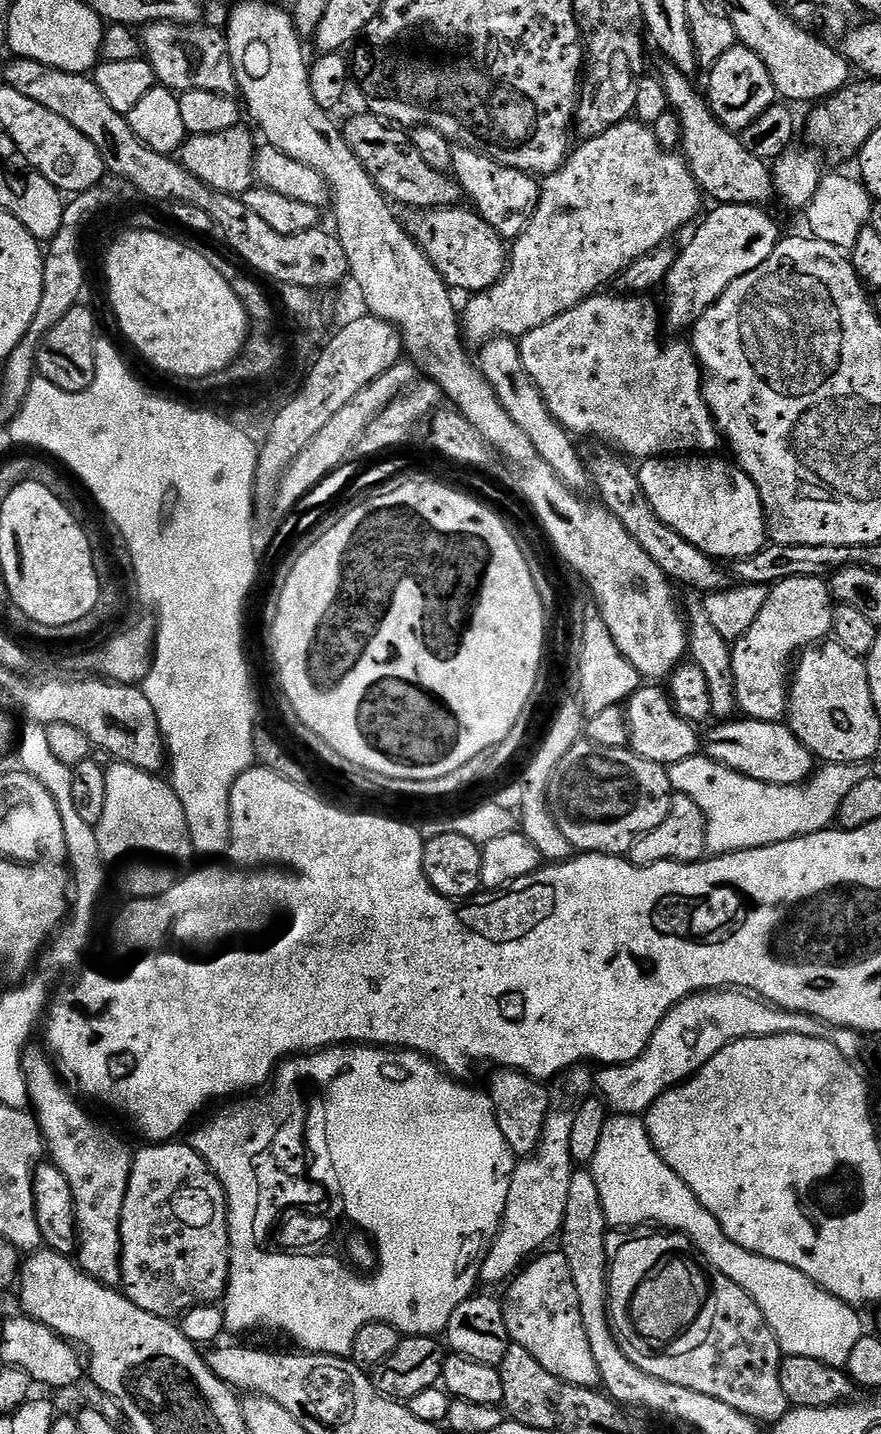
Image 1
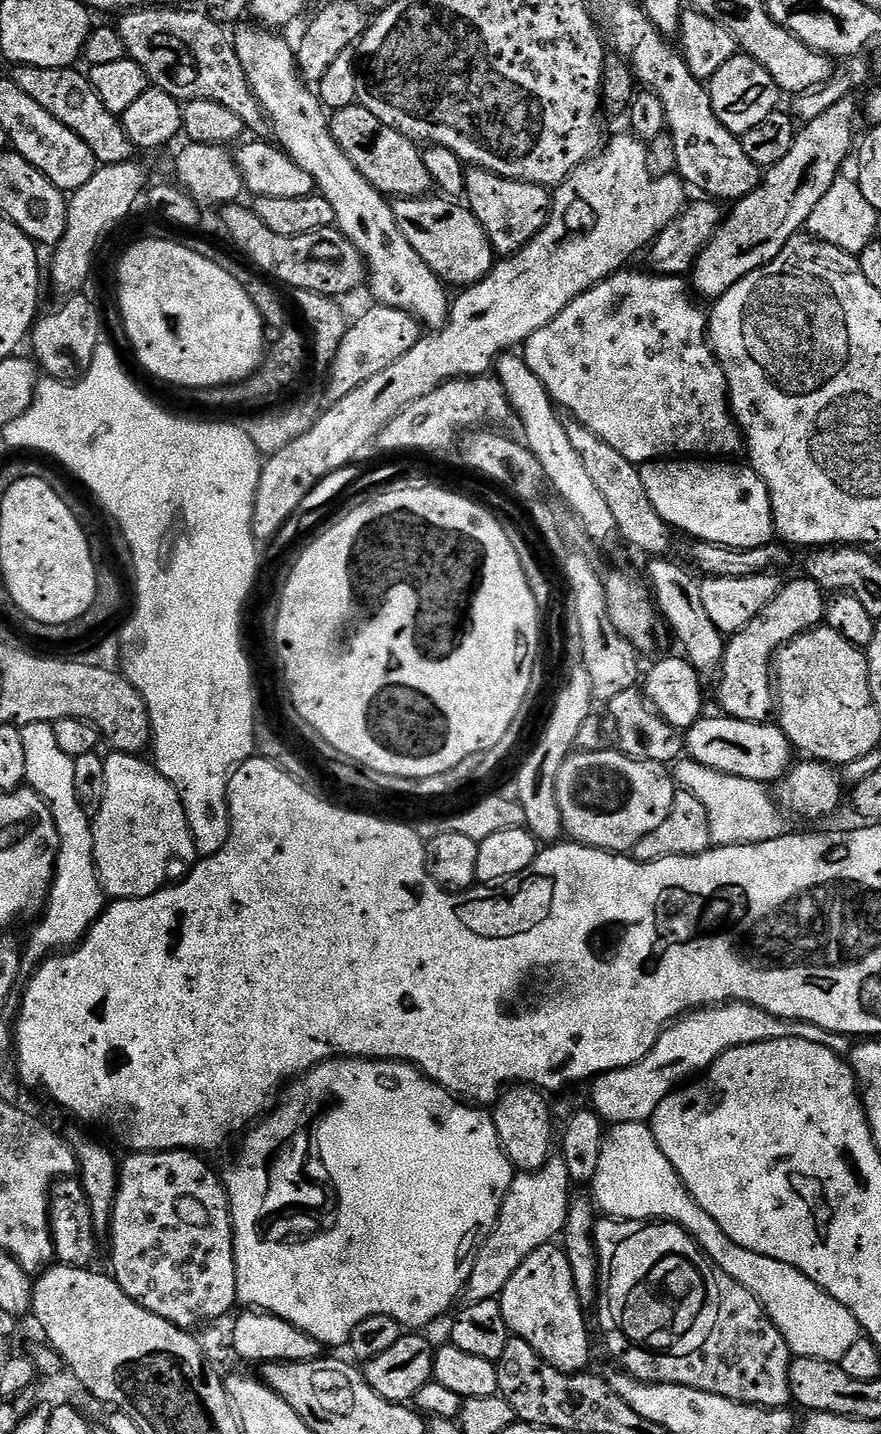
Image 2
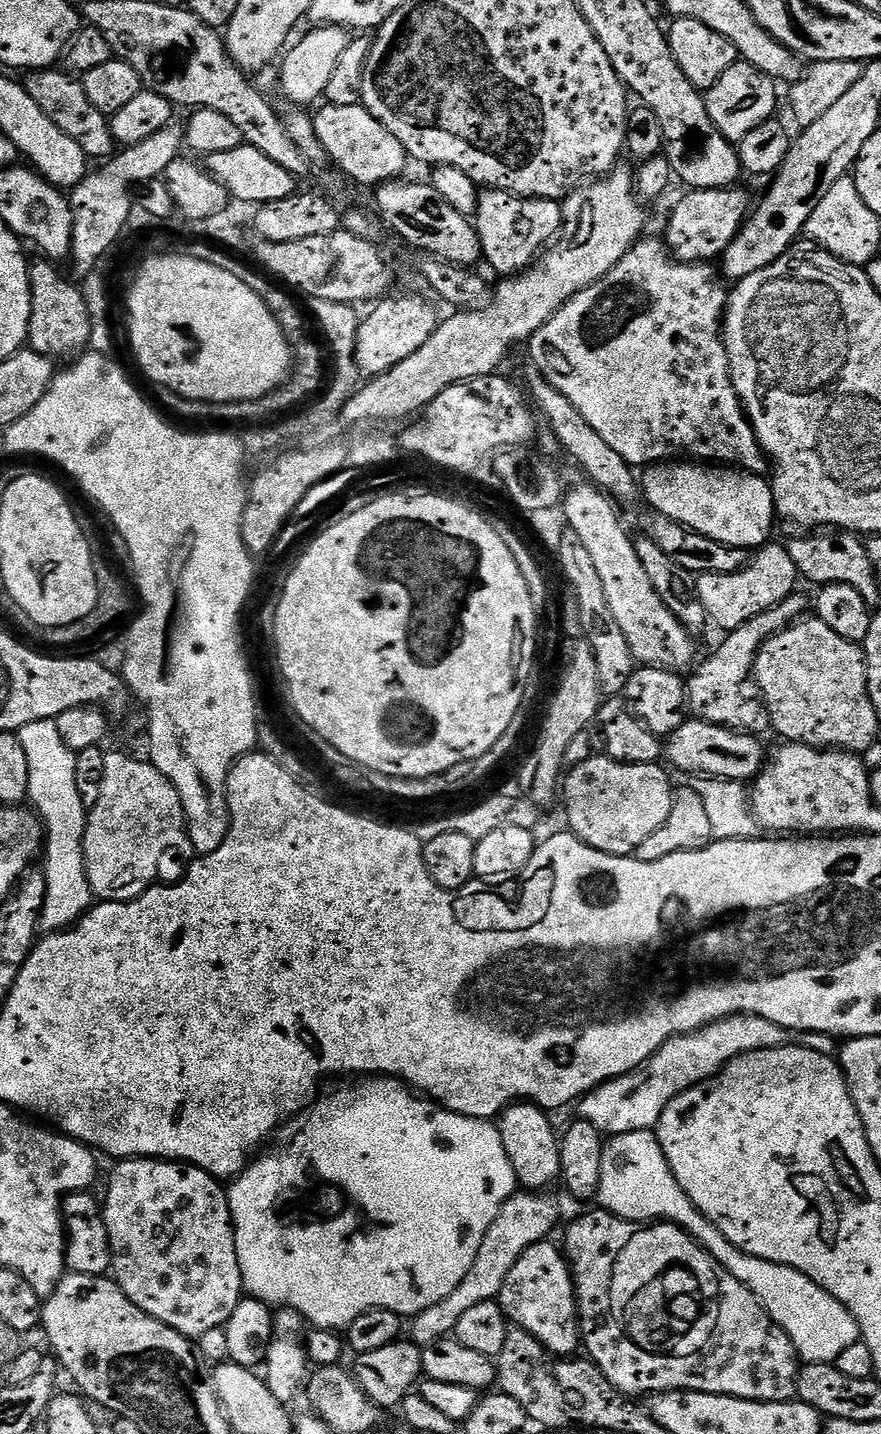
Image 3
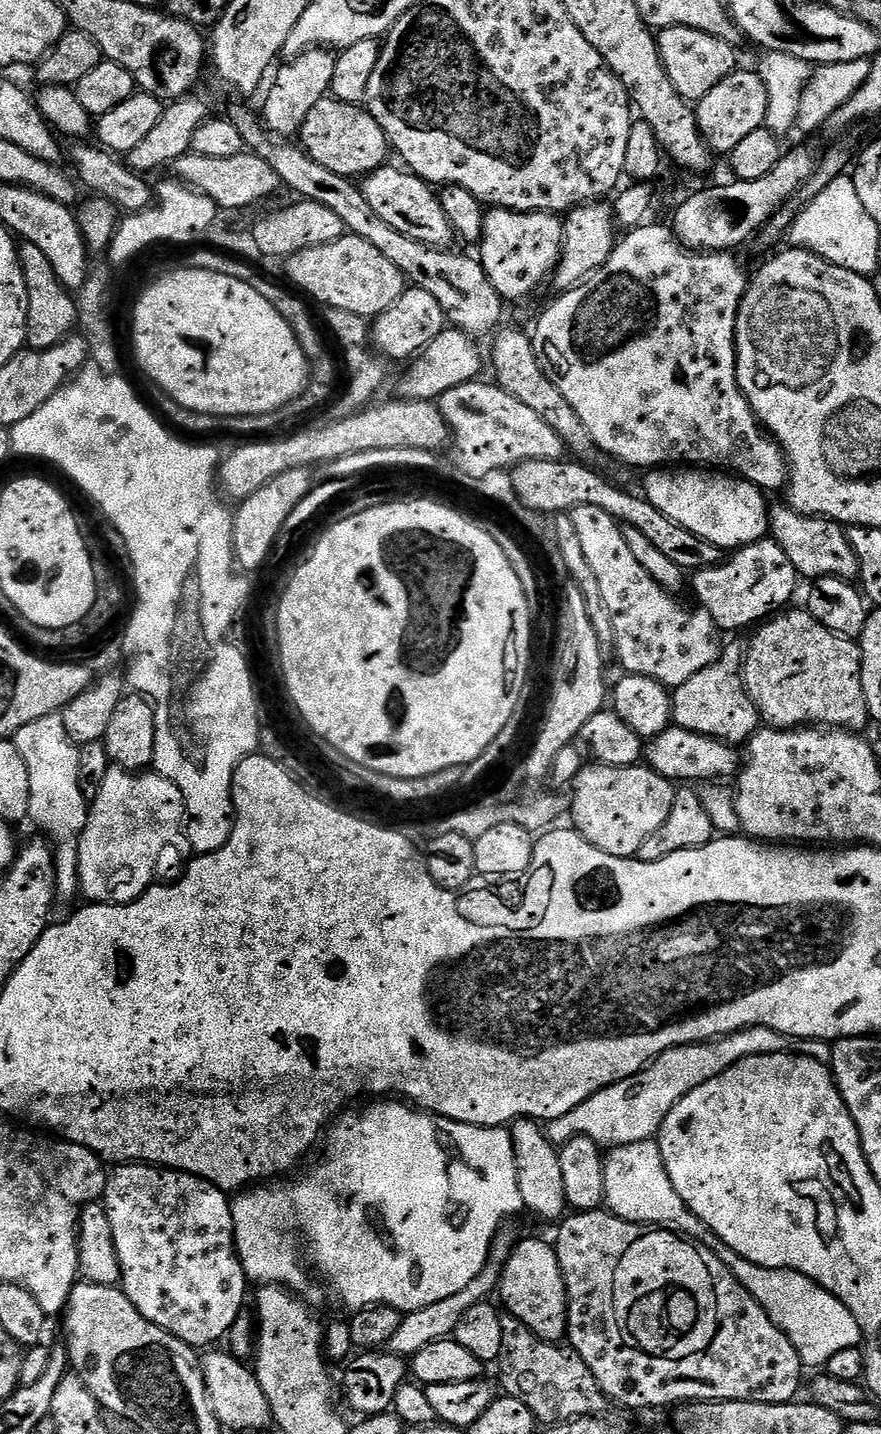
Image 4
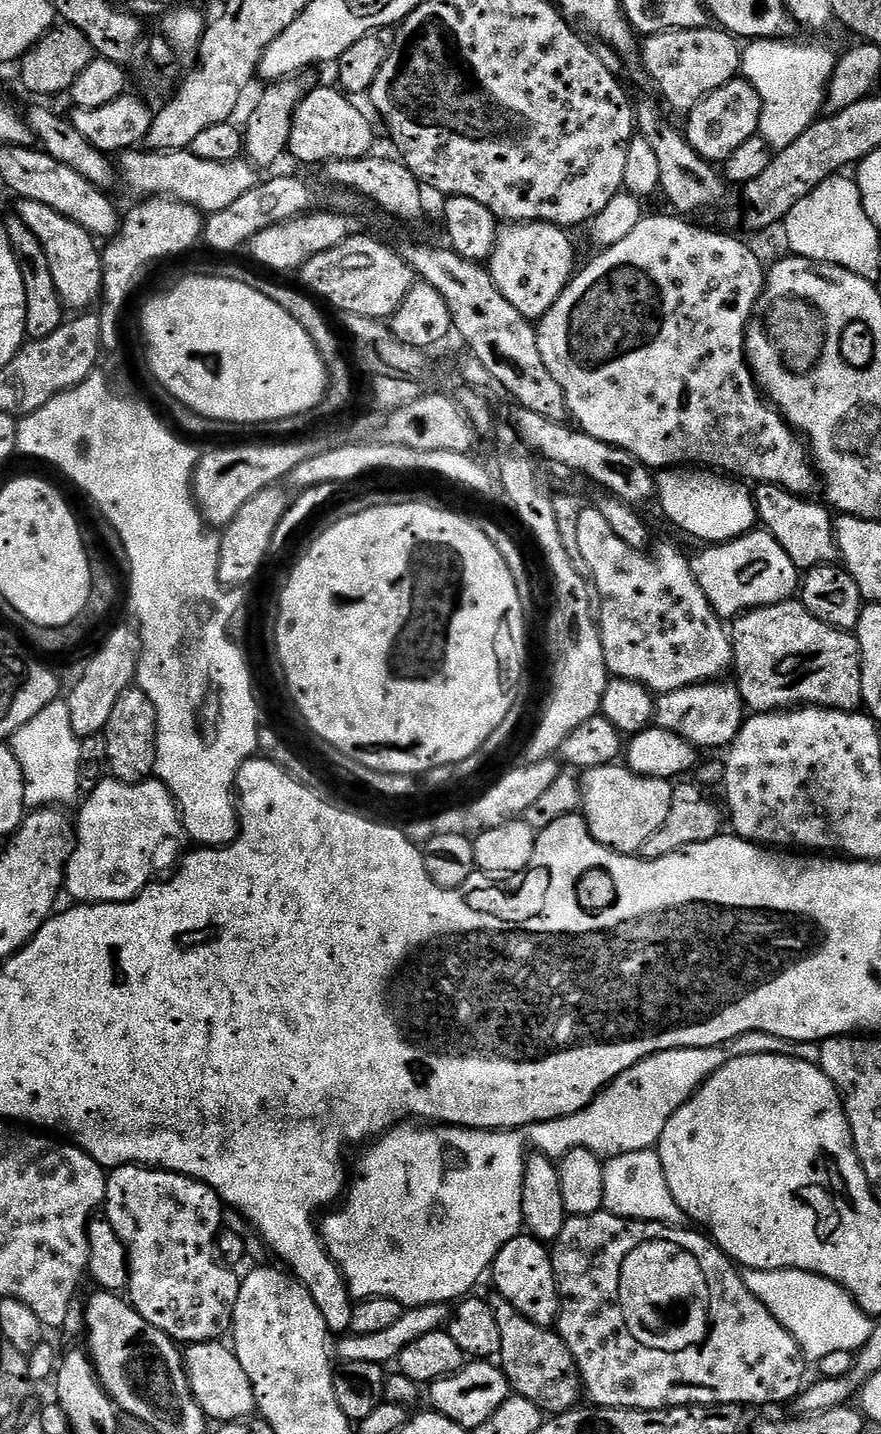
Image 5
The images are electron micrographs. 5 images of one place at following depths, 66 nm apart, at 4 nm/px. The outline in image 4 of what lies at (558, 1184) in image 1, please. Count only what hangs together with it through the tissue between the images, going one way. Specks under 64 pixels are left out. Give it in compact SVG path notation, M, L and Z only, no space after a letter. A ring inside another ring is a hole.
M501 1230L492 1239L492 1249L488 1251L486 1266L470 1282L470 1286L466 1286L464 1290L458 1290L458 1294L450 1294L450 1298L442 1298L442 1302L434 1302L434 1306L422 1306L422 1310L407 1313L402 1326L398 1326L394 1338L390 1338L386 1345L387 1351L391 1352L393 1356L411 1358L418 1354L418 1350L422 1350L425 1346L430 1346L430 1342L449 1339L455 1333L458 1321L462 1319L462 1314L466 1314L466 1310L470 1310L470 1306L485 1303L491 1297L488 1295L491 1292L493 1295L497 1291L502 1270L510 1258L512 1249L518 1243L518 1236L508 1231Z

